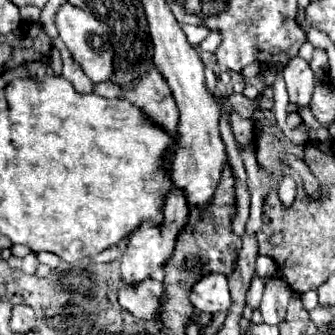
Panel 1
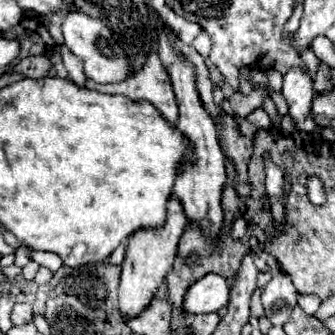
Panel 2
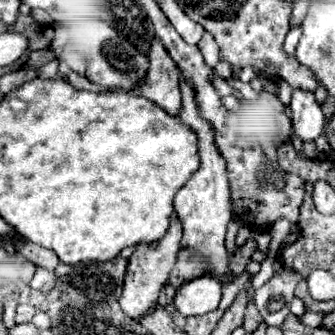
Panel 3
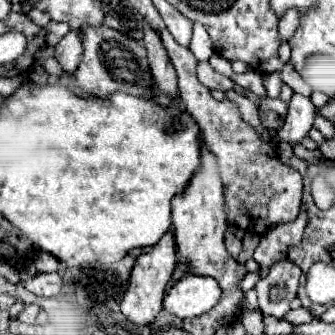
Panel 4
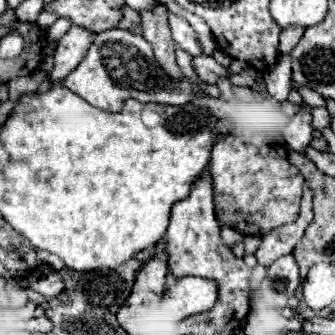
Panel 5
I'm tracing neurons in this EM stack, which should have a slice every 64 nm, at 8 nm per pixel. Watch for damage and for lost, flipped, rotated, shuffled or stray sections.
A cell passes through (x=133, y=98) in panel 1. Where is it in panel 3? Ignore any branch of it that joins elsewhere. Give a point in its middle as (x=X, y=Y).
(x=162, y=82)

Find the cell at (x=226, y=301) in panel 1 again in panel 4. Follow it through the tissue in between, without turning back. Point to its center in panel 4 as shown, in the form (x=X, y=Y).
(x=195, y=295)

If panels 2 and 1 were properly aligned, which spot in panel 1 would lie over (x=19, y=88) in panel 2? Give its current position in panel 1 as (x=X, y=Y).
(x=20, y=91)

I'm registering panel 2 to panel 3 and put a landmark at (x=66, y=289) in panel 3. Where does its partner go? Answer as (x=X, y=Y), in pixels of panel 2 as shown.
(x=66, y=291)

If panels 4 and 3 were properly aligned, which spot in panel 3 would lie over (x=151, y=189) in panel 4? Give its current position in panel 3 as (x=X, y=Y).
(x=153, y=190)

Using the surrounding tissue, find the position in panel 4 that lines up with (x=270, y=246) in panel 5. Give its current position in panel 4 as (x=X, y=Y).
(x=270, y=248)

